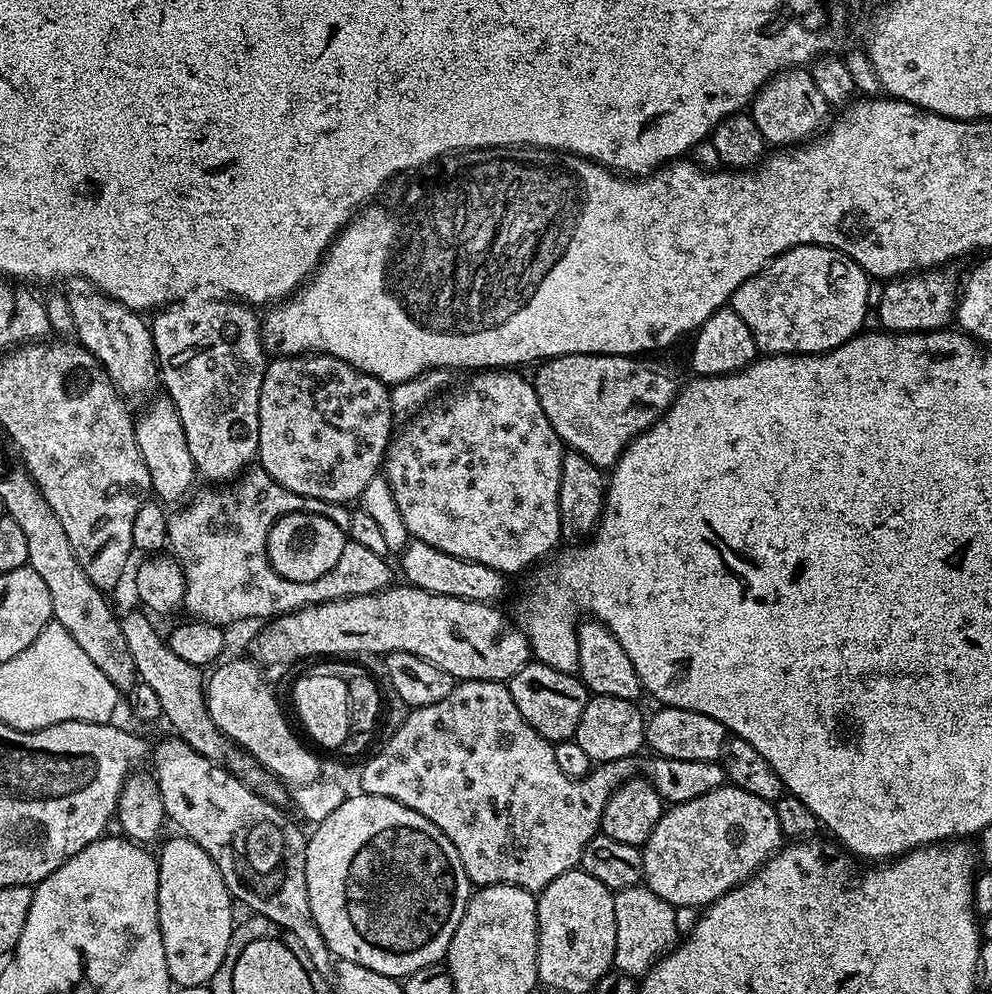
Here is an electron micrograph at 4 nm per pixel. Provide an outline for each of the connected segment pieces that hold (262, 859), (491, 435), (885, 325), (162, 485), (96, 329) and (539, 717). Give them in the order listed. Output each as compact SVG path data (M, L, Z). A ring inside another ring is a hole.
M171 739L158 741L150 752L150 764L156 767L154 775L162 794L165 817L171 823L173 820L183 835L202 846L206 854L210 854L214 866L220 871L222 884L228 887L228 892L234 899L241 900L248 907L249 913L265 916L269 925L276 927L277 924L278 927L285 928L304 947L303 955L311 971L317 977L331 977L334 972L334 957L314 922L306 890L306 832L283 812L283 807L271 804L225 768L198 754L185 740Z
M480 370L469 375L472 377L461 388L456 388L442 400L437 399L421 408L401 432L399 429L393 435L382 465L382 475L394 494L394 504L398 506L398 514L402 514L402 522L406 522L406 530L411 539L426 542L426 546L434 546L434 550L442 550L442 554L454 554L454 558L478 562L505 574L520 572L528 567L531 569L537 562L543 561L547 557L544 555L562 540L558 518L558 486L562 478L562 458L566 448L561 444L554 426L550 426L550 418L546 418L542 402L538 402L535 383L518 373L516 370Z
M925 270L889 280L883 285L880 301L875 301L874 316L880 319L879 327L885 332L903 334L906 332L938 332L954 320L956 302L958 299L958 280L948 273L948 270Z
M167 396L156 399L148 410L135 421L135 437L138 439L138 448L142 452L150 472L153 493L167 505L181 503L193 491L194 478L197 479L196 464L190 456L189 446L186 443L186 434L182 428L181 419Z
M84 288L67 289L66 292L70 314L74 317L75 339L104 369L121 396L129 401L142 399L158 384L158 365L149 321L103 292Z
M529 662L506 683L510 698L514 698L514 706L522 710L522 718L526 718L526 722L530 722L542 738L557 742L575 737L578 718L582 718L582 710L586 710L590 699L590 693L579 675L554 670L539 662Z

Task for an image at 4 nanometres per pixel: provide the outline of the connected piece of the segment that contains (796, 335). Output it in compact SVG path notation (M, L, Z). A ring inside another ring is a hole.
M807 244L786 250L758 274L746 278L746 282L734 290L730 306L738 318L750 326L750 334L754 334L754 342L761 353L769 356L816 356L819 352L834 350L860 335L865 327L864 319L870 316L868 284L868 273L844 252Z

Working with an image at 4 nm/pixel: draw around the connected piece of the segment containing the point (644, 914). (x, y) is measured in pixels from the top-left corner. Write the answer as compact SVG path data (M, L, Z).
M639 884L614 894L615 958L613 967L633 978L641 977L667 951L675 947L678 934L677 909Z

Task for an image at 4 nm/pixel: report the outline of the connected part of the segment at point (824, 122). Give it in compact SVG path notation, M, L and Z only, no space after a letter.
M807 67L786 68L773 76L750 105L752 121L762 130L762 138L772 146L799 146L811 141L817 134L829 127L828 111L830 105L822 98L822 90L814 82Z

